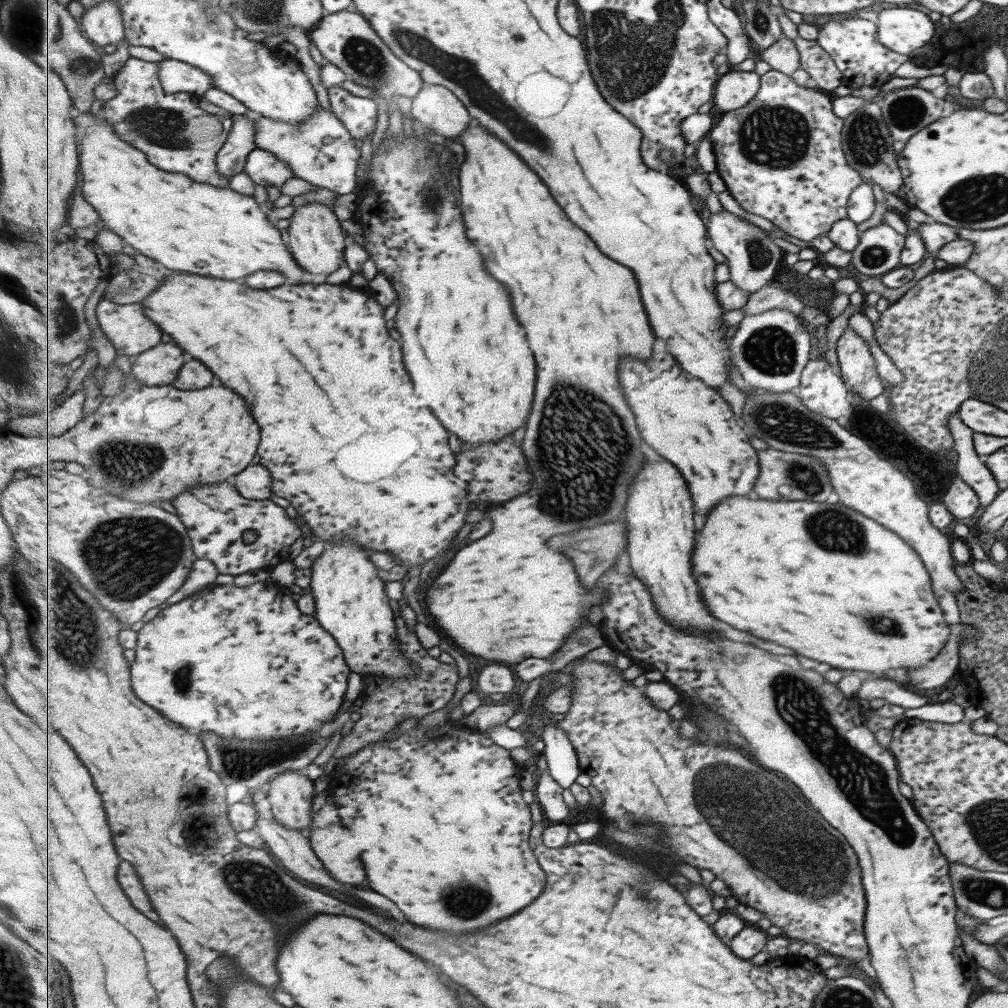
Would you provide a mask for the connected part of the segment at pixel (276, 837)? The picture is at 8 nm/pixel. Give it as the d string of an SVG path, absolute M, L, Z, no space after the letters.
M276 818L272 820L257 820L256 830L260 832L263 839L267 844L268 850L273 854L277 861L281 862L282 865L295 872L299 878L303 880L309 880L313 884L321 884L325 888L331 888L331 890L337 890L337 892L343 892L343 894L353 894L353 890L347 890L345 884L337 882L331 872L323 866L323 862L317 858L310 838L303 834L301 831L286 828L285 826L277 823Z

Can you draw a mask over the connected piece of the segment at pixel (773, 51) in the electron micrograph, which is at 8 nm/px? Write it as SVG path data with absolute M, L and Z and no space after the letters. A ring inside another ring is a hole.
M787 36L781 37L771 48L761 52L760 59L768 63L771 70L783 72L791 77L802 68L797 45Z

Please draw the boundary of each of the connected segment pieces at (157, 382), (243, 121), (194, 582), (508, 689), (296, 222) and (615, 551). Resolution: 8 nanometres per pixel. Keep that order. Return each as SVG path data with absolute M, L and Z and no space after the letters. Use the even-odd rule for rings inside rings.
M159 344L157 348L137 356L132 363L131 374L135 375L141 384L163 387L167 384L173 385L183 364L183 348L175 344Z
M230 114L230 116L234 121L234 126L217 159L220 173L225 179L242 173L250 155L258 147L256 143L257 124L253 124L247 114Z
M198 558L190 571L188 582L167 601L167 604L177 604L177 602L185 600L185 598L198 593L203 588L207 588L210 585L214 586L215 580L219 578L219 573L217 565L214 562L211 562L209 559Z
M489 664L484 667L477 682L475 692L478 690L486 695L501 692L504 696L508 696L516 690L515 686L518 686L515 672L501 664Z
M319 202L300 206L289 220L291 223L287 228L289 233L287 245L301 268L315 276L317 274L329 276L345 264L345 244L348 243L348 240L343 234L341 221L337 219L330 206Z
M615 522L615 524L605 524L605 526L599 526L599 528L587 528L583 530L579 536L555 536L549 546L555 546L555 548L561 548L567 556L573 558L575 566L577 566L577 572L581 576L581 582L587 586L587 588L595 588L597 580L601 578L603 572L607 572L611 566L615 566L621 556L628 550L628 522Z

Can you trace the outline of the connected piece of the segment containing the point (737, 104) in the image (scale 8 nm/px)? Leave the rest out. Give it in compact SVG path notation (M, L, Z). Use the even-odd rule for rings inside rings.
M730 71L719 78L714 103L725 113L734 111L746 107L760 88L761 77L754 71Z

